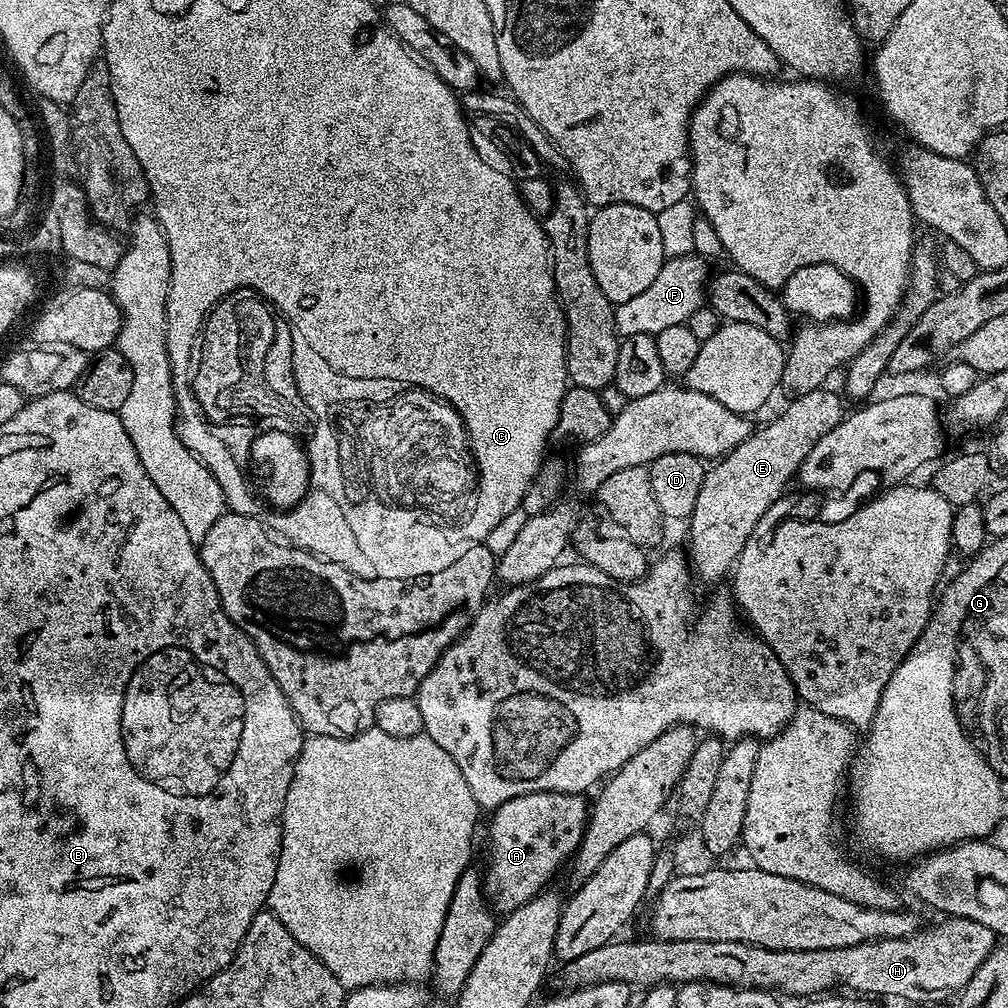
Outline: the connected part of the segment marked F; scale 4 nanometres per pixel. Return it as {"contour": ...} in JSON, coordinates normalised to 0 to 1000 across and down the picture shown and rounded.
{"contour":[[[668,254],[660,257],[657,268],[653,268],[653,276],[637,292],[625,296],[625,300],[610,303],[611,327],[616,334],[625,331],[653,332],[664,323],[682,321],[688,308],[699,305],[700,287],[704,281],[703,259],[696,254]]]}

